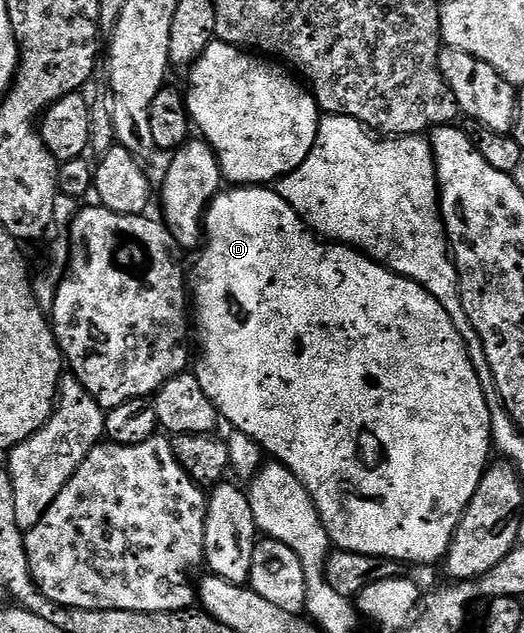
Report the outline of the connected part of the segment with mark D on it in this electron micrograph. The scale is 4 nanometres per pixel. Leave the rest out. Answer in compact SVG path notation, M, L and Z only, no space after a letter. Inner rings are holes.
M230 187L219 192L210 202L204 218L205 245L206 254L194 265L194 277L198 282L192 285L196 337L206 344L206 357L199 359L196 372L204 395L217 407L221 420L231 421L237 432L252 438L269 456L270 453L274 456L271 458L277 464L293 471L313 497L330 540L338 549L369 557L387 557L395 563L411 561L414 565L430 565L433 561L441 562L450 550L458 520L488 468L486 456L492 453L488 406L480 379L448 311L444 311L425 289L415 288L415 298L410 297L406 288L411 288L412 282L393 273L385 264L349 245L319 239L298 212L270 187ZM386 341L410 341L410 346L386 345Z

